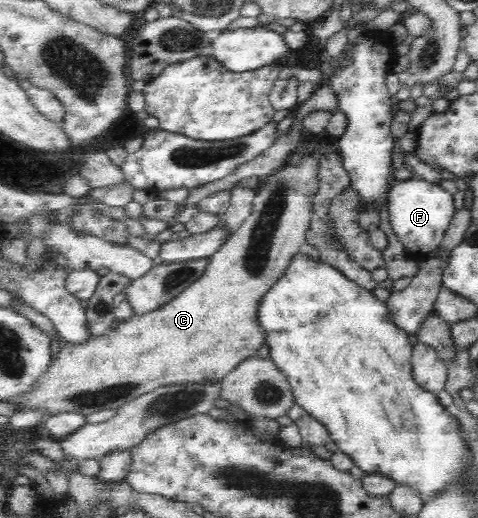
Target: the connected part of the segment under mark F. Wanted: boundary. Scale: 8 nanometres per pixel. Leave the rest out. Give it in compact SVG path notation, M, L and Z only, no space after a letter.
M414 176L396 181L387 195L389 223L403 246L414 253L431 253L436 250L456 213L453 195L441 185L429 183Z

